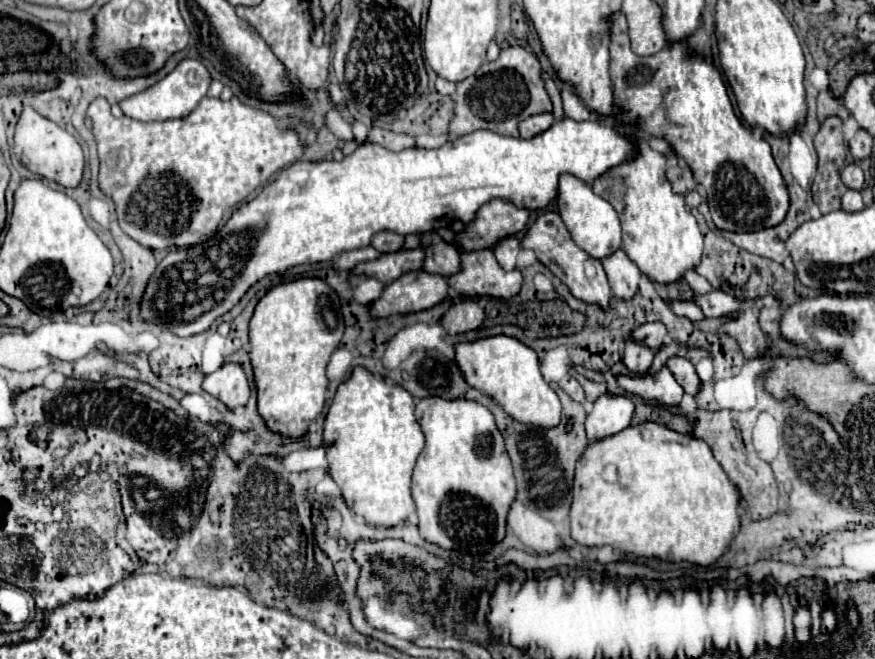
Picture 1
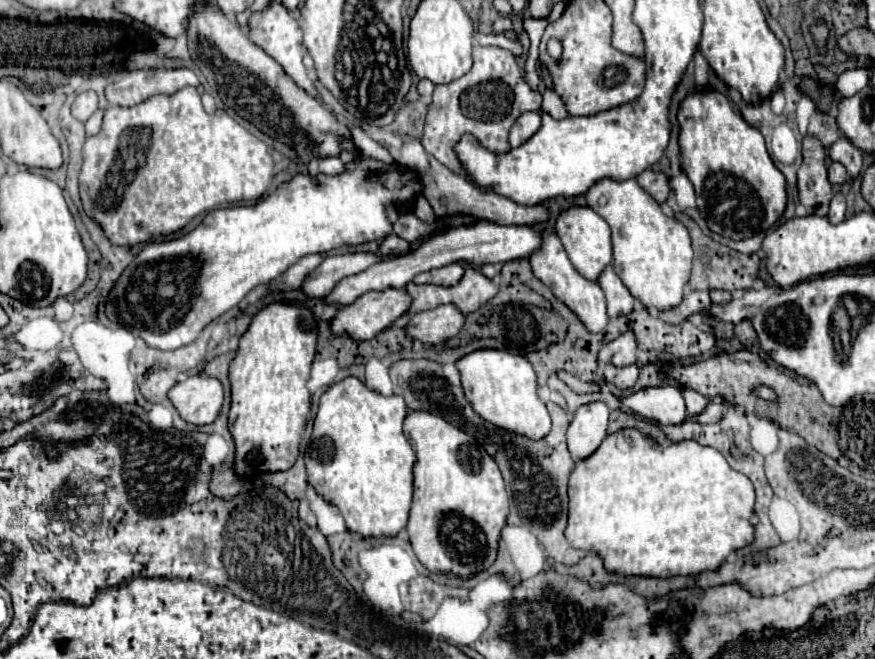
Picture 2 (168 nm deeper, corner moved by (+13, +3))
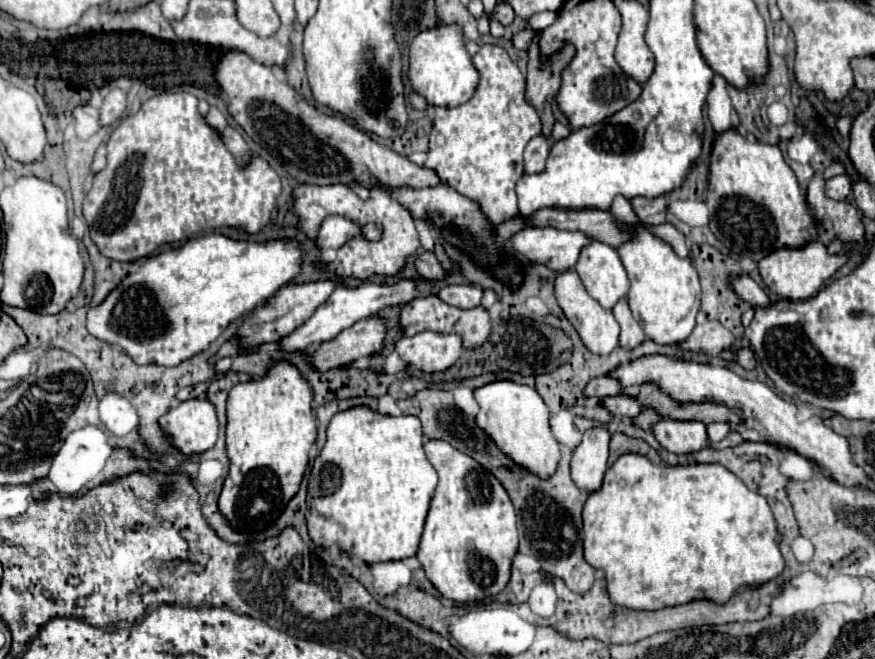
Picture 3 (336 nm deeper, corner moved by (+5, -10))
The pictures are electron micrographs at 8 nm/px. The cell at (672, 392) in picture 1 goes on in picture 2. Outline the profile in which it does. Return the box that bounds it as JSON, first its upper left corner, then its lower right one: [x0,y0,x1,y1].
[621,385,687,425]

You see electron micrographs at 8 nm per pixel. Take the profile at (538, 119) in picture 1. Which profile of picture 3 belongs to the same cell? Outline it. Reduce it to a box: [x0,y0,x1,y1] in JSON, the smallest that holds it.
[525,134,551,174]

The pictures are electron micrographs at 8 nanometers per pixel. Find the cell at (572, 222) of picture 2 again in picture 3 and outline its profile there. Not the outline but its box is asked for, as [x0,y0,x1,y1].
[575,240,629,310]

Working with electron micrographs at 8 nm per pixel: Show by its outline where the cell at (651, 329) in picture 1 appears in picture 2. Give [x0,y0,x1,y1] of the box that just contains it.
[599,331,637,365]

